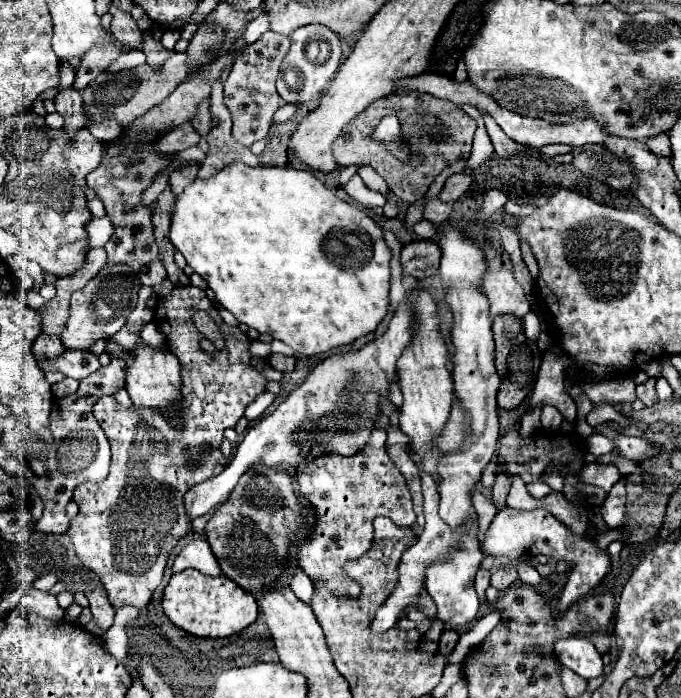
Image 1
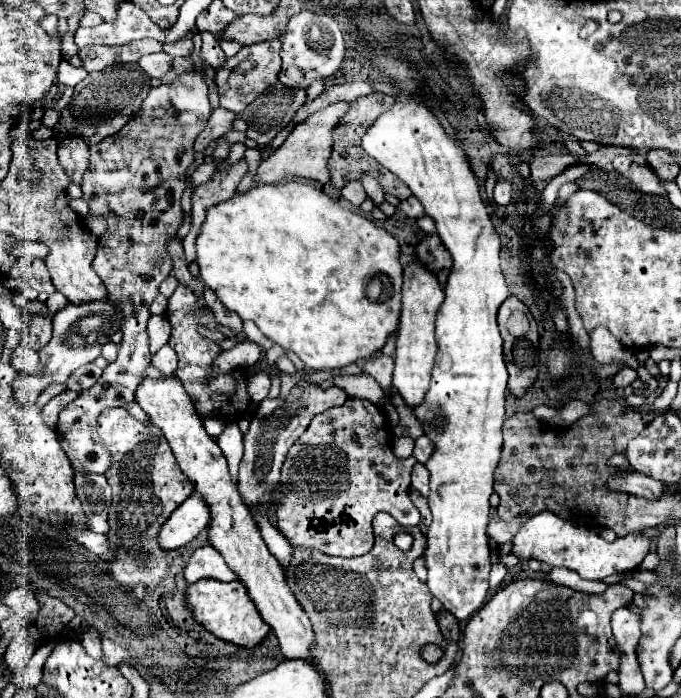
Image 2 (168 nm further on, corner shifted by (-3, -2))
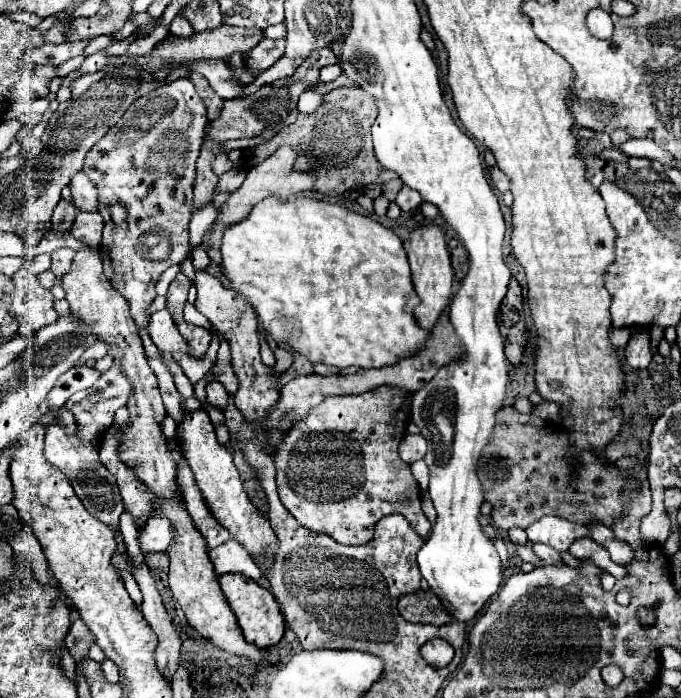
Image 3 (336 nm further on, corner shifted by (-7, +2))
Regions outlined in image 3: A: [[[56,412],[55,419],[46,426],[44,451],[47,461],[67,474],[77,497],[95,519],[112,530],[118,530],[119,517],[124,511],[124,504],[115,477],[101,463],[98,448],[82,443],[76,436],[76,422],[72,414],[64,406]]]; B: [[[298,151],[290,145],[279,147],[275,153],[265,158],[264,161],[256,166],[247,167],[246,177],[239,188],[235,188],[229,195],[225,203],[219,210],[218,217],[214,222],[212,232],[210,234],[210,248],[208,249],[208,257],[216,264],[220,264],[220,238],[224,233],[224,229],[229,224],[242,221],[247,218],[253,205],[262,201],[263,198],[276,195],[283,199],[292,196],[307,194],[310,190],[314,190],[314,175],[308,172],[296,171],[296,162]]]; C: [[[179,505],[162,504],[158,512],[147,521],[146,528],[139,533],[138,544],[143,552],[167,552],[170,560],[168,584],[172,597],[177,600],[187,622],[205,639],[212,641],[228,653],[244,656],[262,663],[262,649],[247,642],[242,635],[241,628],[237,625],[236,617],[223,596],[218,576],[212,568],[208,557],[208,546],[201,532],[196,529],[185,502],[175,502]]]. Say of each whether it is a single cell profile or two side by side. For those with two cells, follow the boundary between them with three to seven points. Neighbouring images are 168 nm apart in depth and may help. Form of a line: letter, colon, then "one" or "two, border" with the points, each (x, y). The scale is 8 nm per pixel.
A: one
B: one
C: two, border (156, 513), (164, 515), (175, 528), (174, 539), (166, 551)

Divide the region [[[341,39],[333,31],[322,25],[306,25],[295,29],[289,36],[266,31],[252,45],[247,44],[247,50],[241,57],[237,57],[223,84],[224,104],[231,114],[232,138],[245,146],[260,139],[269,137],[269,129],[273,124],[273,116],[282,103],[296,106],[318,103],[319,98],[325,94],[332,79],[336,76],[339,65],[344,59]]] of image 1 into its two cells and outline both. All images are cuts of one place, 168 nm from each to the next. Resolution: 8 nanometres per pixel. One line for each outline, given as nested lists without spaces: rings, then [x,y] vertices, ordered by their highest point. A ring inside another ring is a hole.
[[[306,25],[297,28],[289,37],[292,44],[280,64],[275,84],[277,93],[280,95],[282,103],[314,106],[329,88],[344,59],[342,41],[333,31],[322,25]]]
[[[266,31],[252,45],[247,44],[247,50],[237,57],[223,84],[224,104],[231,114],[232,138],[245,146],[260,139],[269,137],[269,129],[273,124],[273,116],[281,106],[282,100],[277,93],[276,80],[285,55],[288,54],[292,40],[289,36]]]

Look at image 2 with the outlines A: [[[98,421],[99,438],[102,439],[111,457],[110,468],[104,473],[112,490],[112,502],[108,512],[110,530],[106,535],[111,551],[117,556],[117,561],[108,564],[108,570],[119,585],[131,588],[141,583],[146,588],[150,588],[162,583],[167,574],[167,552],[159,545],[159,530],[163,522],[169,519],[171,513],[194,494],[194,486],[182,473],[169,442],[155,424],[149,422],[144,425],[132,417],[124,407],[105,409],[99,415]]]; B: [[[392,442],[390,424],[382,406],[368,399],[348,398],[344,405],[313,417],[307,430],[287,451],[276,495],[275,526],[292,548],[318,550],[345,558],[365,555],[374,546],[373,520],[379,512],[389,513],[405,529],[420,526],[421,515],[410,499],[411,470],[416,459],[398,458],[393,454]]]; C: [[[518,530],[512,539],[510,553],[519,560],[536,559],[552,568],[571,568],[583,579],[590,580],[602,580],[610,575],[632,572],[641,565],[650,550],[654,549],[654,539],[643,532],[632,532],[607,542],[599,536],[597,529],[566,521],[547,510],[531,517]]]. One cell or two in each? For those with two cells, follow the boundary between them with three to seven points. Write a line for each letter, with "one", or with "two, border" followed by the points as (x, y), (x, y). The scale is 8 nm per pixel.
A: one
B: one
C: one

